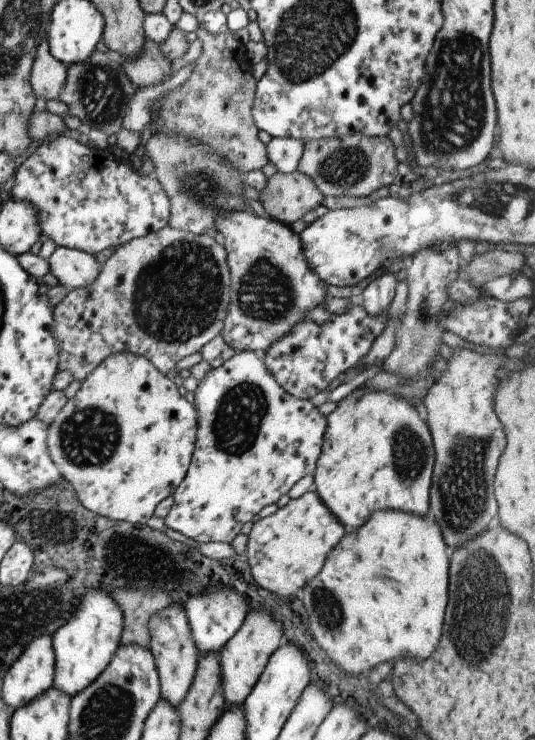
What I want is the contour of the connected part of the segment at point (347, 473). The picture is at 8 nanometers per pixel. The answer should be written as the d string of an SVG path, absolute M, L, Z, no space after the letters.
M359 386L326 416L314 468L314 491L343 526L357 528L375 510L393 508L423 516L433 466L427 424L401 395Z

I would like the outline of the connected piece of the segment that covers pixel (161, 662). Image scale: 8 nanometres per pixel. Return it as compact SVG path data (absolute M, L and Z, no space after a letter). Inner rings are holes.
M169 604L161 612L152 614L148 620L149 644L160 680L160 699L167 699L175 708L183 700L191 686L199 656L191 636L184 608Z

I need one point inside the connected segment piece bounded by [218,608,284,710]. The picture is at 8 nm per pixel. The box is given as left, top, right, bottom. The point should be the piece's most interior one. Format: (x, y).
(243, 657)

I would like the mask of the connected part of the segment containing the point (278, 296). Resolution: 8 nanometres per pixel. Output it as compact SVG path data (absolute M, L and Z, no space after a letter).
M221 211L214 220L216 232L223 236L222 247L230 272L230 301L221 336L224 344L234 350L254 351L260 355L273 342L287 334L301 319L305 310L321 306L325 298L324 282L319 280L304 259L300 238L290 227L271 218L255 216L251 211Z

